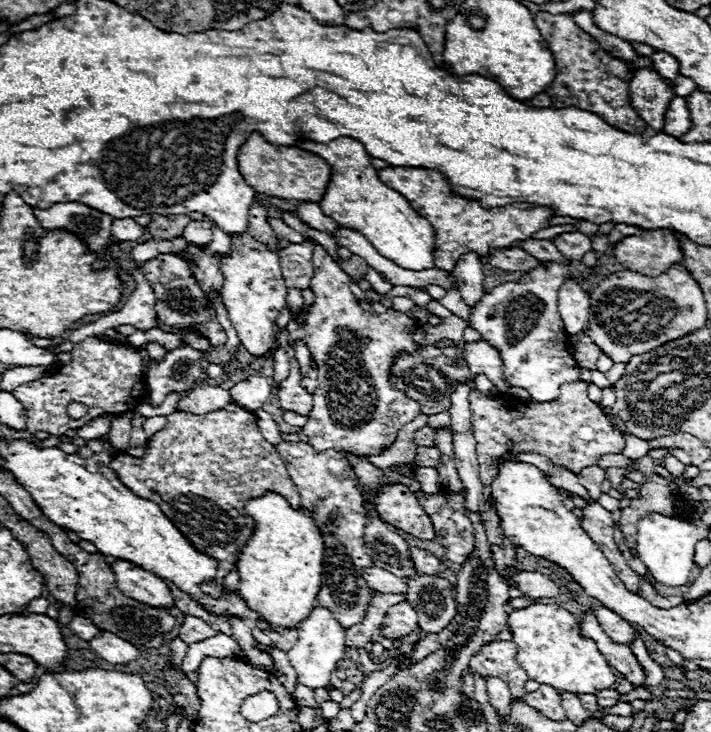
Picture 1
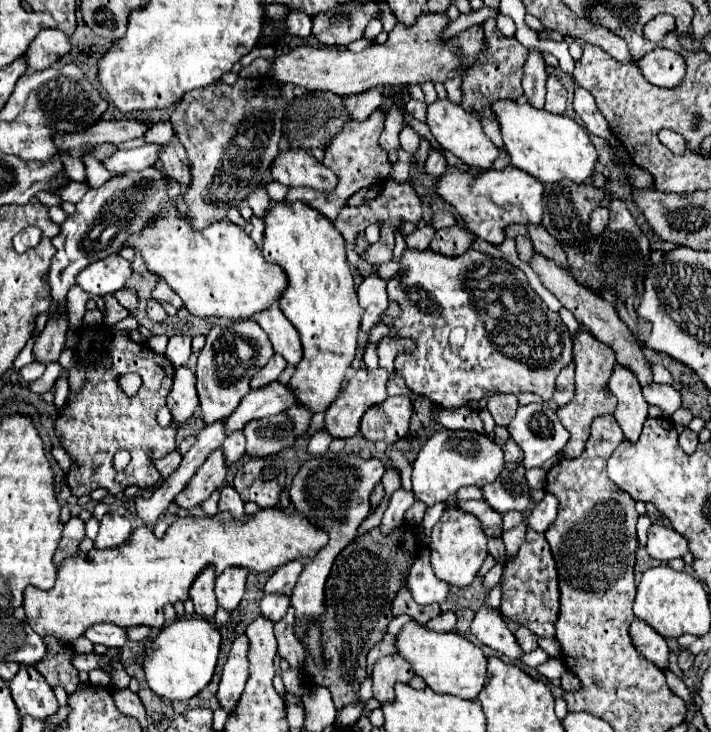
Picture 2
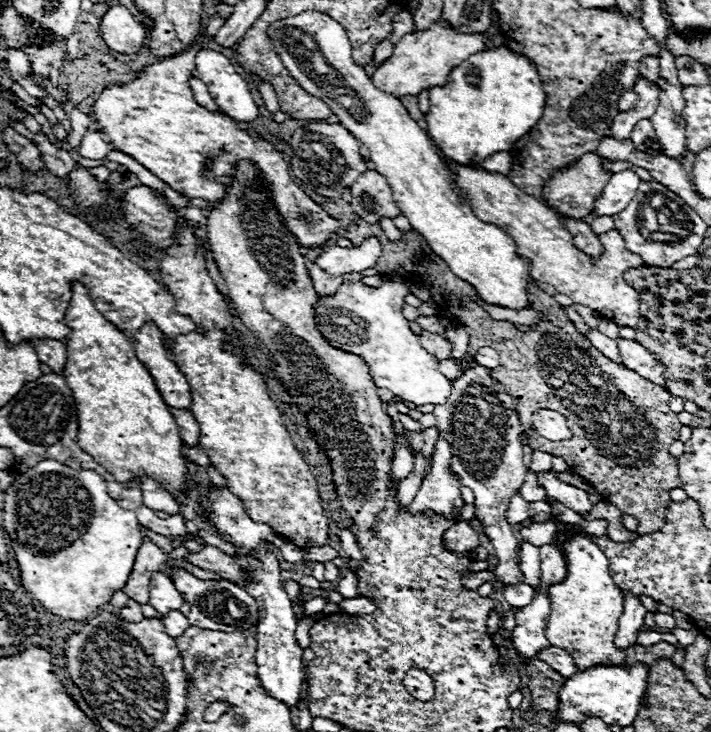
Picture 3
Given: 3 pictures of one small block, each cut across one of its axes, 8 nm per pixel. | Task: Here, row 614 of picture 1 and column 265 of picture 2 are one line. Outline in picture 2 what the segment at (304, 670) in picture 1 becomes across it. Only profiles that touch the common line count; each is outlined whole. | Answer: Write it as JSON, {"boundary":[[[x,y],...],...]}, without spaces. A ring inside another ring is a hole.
{"boundary":[[[278,304],[266,308],[264,312],[258,312],[252,318],[268,334],[268,338],[274,346],[274,352],[282,354],[288,364],[296,366],[302,358],[302,344],[300,344],[300,338],[298,338],[298,330],[280,312]]]}

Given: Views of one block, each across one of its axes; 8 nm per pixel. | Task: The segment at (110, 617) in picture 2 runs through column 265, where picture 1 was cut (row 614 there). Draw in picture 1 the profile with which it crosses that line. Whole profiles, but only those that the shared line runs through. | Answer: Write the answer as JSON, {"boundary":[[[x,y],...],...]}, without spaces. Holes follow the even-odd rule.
{"boundary":[[[530,604],[522,610],[514,610],[508,616],[508,624],[512,640],[518,644],[516,660],[530,680],[574,694],[596,694],[616,684],[616,676],[598,652],[596,642],[584,638],[576,616],[558,604]]]}

